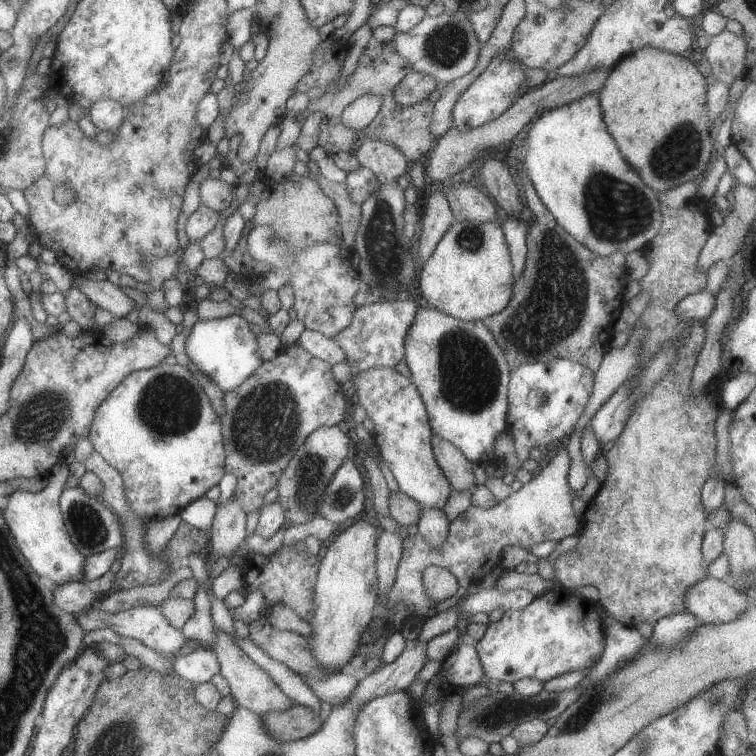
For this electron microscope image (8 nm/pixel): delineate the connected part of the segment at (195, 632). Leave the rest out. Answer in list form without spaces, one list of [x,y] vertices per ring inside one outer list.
[[[199,588],[194,597],[195,608],[193,614],[183,624],[181,631],[183,636],[189,640],[199,641],[208,647],[215,642],[215,627],[211,619],[209,596],[207,592]]]

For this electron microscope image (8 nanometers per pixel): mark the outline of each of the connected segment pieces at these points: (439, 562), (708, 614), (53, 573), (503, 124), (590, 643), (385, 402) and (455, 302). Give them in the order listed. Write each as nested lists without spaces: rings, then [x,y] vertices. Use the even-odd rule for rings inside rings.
[[[559,448],[539,474],[528,483],[522,484],[517,491],[511,491],[508,498],[488,509],[470,505],[455,520],[449,520],[447,536],[437,548],[429,546],[429,542],[425,542],[419,532],[415,532],[413,537],[407,534],[402,540],[403,548],[394,582],[389,592],[385,592],[385,610],[390,613],[395,604],[407,604],[409,614],[428,619],[433,614],[454,607],[469,584],[481,578],[493,566],[500,564],[502,550],[506,546],[531,550],[535,544],[576,535],[580,521],[572,508],[574,491],[569,488],[567,482],[568,470],[569,455],[565,448]],[[427,566],[441,567],[455,576],[458,587],[453,596],[441,602],[433,602],[425,596],[421,578]]]
[[[707,576],[685,590],[685,610],[698,622],[723,624],[737,620],[754,602],[733,584]]]
[[[65,463],[54,466],[48,474],[48,483],[43,490],[36,493],[15,490],[6,497],[5,509],[1,510],[7,528],[31,570],[55,586],[79,582],[83,578],[85,557],[71,544],[58,505],[65,479],[69,475]]]
[[[599,68],[591,70],[587,74],[577,76],[548,77],[542,84],[529,87],[517,100],[502,112],[497,118],[472,129],[460,131],[451,127],[443,136],[437,138],[432,149],[425,158],[425,177],[432,182],[443,182],[453,177],[457,172],[470,170],[470,164],[479,154],[485,153],[489,147],[498,146],[509,142],[511,138],[525,132],[528,126],[546,110],[553,110],[565,104],[571,104],[574,100],[581,100],[587,94],[597,93],[607,78],[610,69]]]
[[[561,586],[536,596],[525,608],[505,610],[499,620],[486,625],[482,638],[474,642],[484,676],[509,684],[523,677],[544,683],[560,674],[588,669],[604,647],[604,622],[597,605]]]
[[[367,368],[353,376],[357,403],[373,422],[372,440],[383,462],[388,465],[399,490],[425,508],[442,508],[451,491],[431,450],[432,430],[424,402],[413,383],[395,368]]]
[[[499,219],[489,222],[453,221],[423,263],[419,274],[419,292],[424,304],[462,321],[481,321],[503,310],[509,302],[513,285],[513,268]]]

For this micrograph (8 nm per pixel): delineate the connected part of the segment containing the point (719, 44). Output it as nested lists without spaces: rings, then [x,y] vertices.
[[[727,29],[710,38],[703,56],[709,63],[715,82],[730,87],[737,76],[745,73],[746,48],[744,38]]]

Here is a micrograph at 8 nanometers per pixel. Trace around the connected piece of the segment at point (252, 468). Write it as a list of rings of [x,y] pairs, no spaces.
[[[297,342],[283,346],[277,356],[269,361],[264,360],[263,364],[237,388],[222,394],[223,414],[219,416],[219,422],[225,452],[224,472],[233,472],[236,480],[235,498],[241,502],[245,514],[262,506],[265,493],[277,486],[277,480],[289,459],[303,444],[306,436],[316,428],[331,427],[342,420],[345,414],[345,399],[341,385],[331,376],[329,362],[311,356]]]

